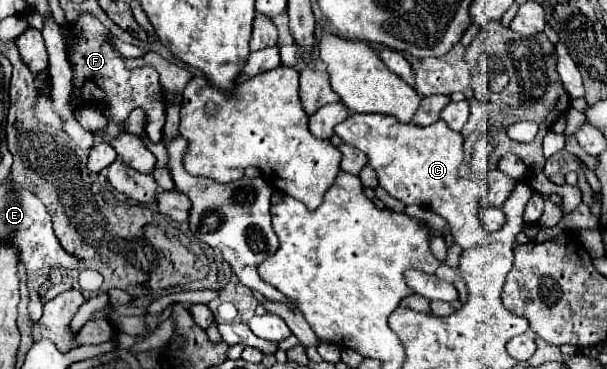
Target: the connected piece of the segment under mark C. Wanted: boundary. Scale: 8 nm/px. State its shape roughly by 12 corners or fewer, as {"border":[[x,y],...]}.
{"border":[[353,113],[335,133],[379,185],[483,245],[481,179],[461,179],[463,137]]}

